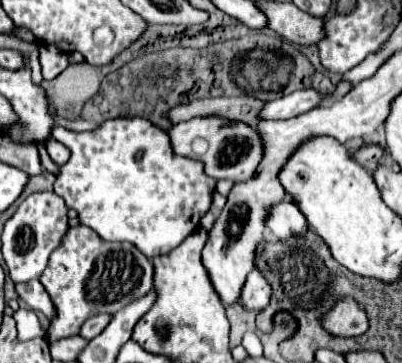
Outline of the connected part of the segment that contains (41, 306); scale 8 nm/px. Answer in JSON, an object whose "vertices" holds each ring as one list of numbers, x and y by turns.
{"vertices":[[30,280,28,284,18,284,16,292,28,304,28,308,32,308,36,312,42,312,50,320,56,316,56,306,50,300,44,286,40,284,40,280]]}

